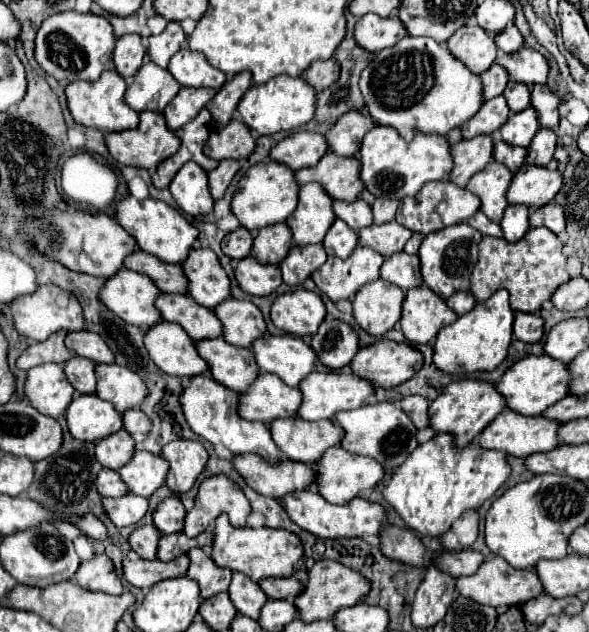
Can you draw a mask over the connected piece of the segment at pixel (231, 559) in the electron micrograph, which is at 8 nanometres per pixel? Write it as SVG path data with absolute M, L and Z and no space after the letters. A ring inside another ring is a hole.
M221 514L215 522L215 542L213 542L213 552L211 558L223 568L229 568L233 572L243 572L251 580L259 582L263 578L275 576L275 578L285 578L293 574L295 564L303 558L303 542L297 534L281 528L235 528L229 522L227 514Z

